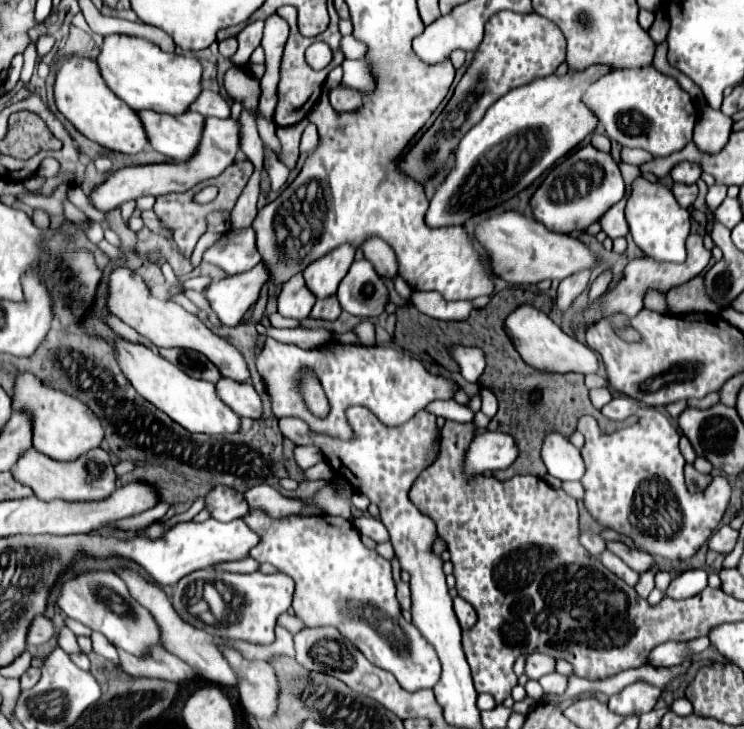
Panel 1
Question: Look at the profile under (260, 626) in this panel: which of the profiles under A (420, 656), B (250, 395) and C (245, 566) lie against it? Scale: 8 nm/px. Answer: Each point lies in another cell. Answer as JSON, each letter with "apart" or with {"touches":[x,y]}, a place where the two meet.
{"A":{"touches":[294,583]},"B":"apart","C":{"touches":[233,571]}}

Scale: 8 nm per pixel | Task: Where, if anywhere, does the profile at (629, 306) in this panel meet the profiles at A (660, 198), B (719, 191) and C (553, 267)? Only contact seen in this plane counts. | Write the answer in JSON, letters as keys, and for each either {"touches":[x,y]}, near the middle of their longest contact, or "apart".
{"A":{"touches":[671,261]},"B":"apart","C":"apart"}

